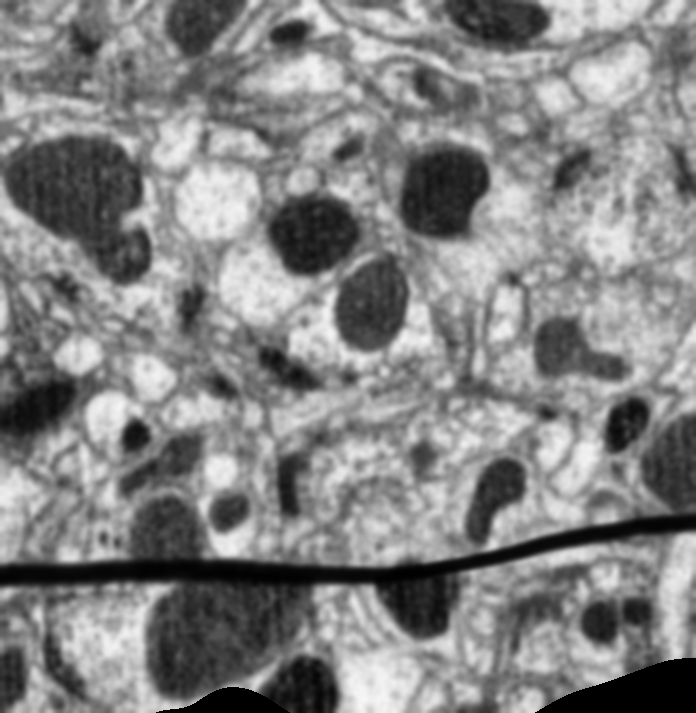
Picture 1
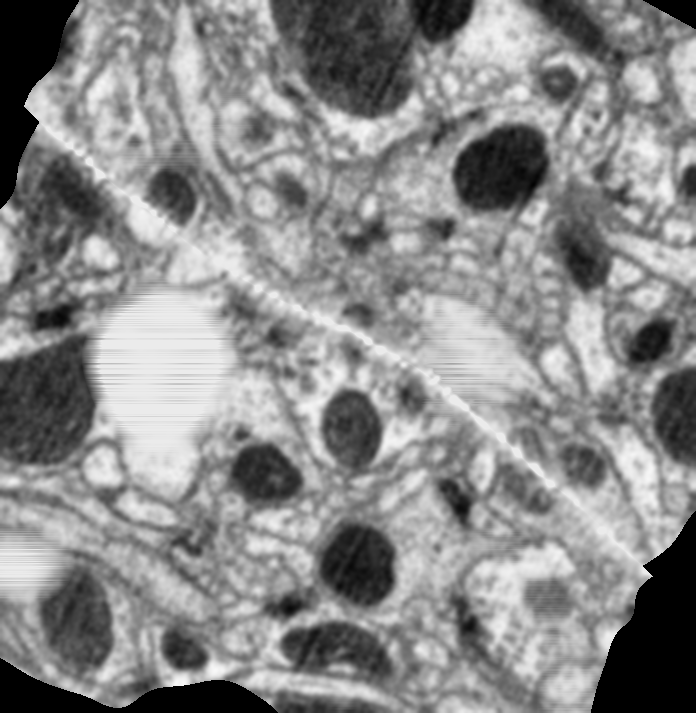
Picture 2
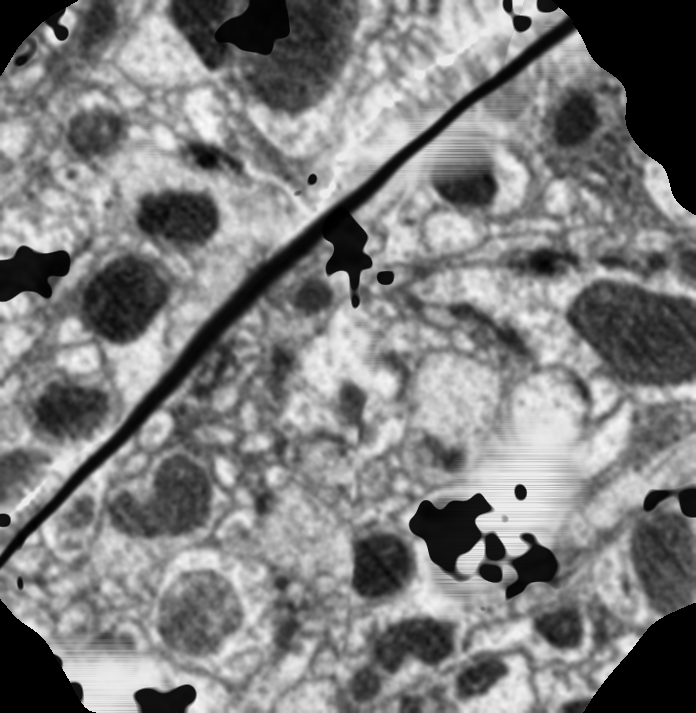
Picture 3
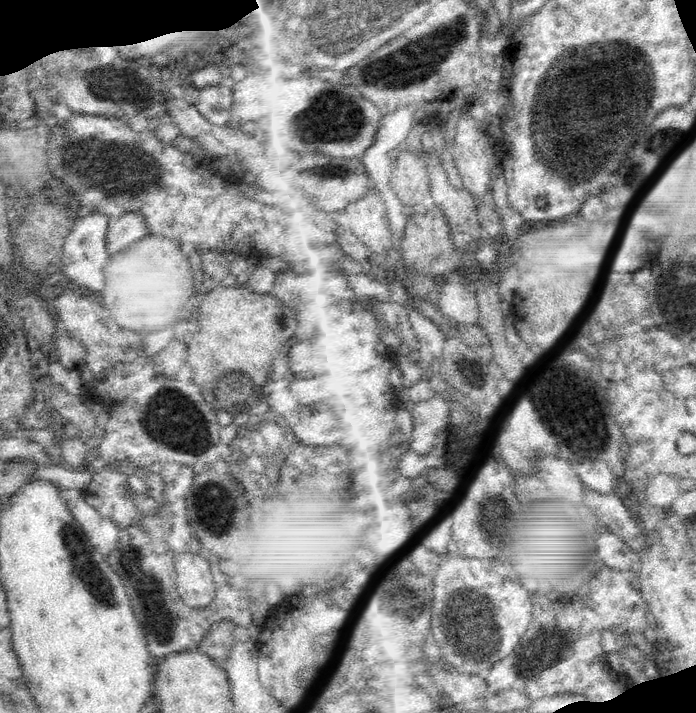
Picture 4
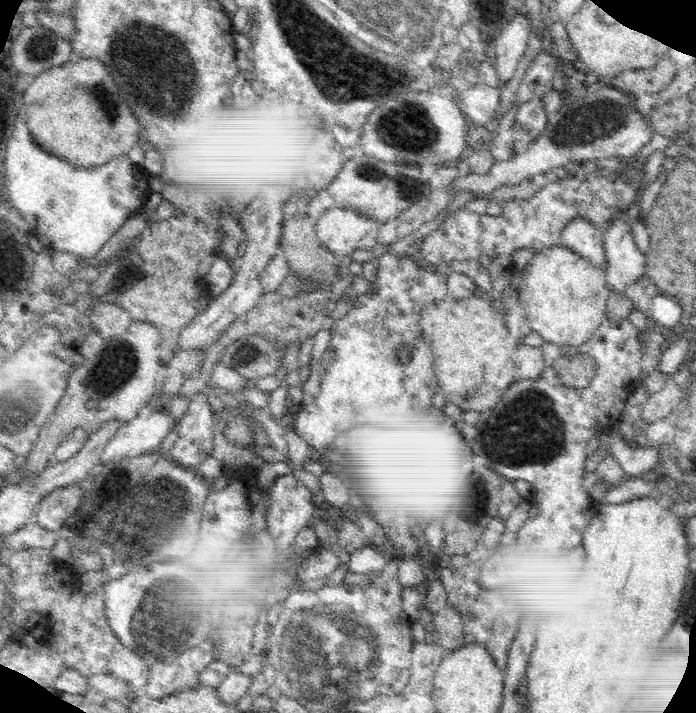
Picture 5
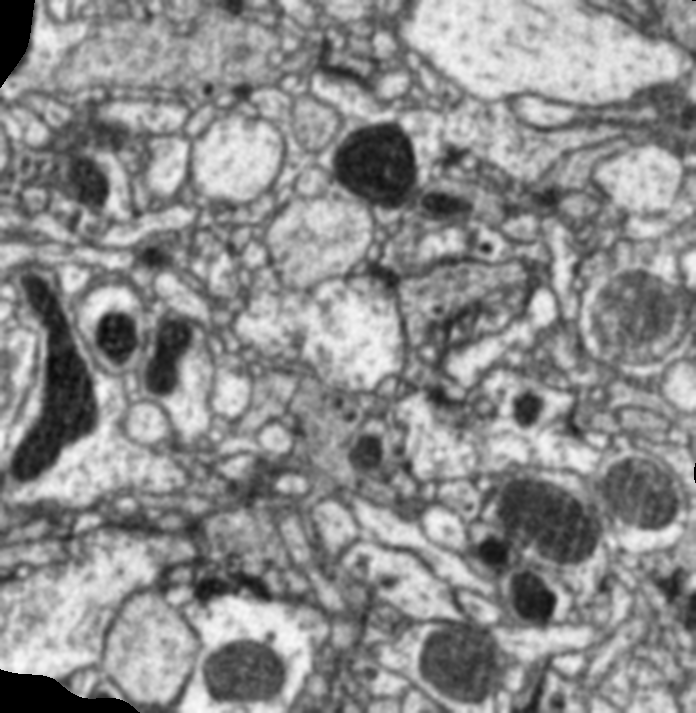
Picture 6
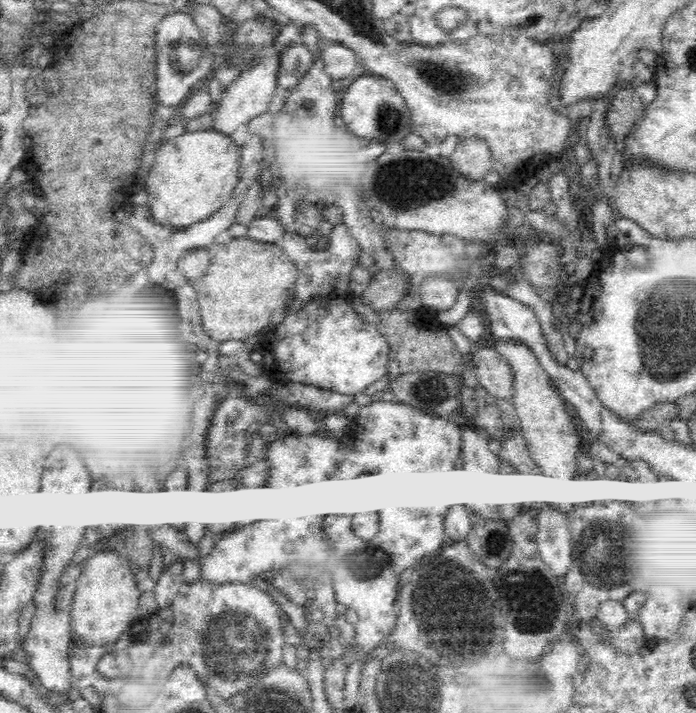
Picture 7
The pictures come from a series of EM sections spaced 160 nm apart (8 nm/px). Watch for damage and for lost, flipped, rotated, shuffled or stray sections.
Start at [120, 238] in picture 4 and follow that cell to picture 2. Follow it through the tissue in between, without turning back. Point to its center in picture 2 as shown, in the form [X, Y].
[103, 467]

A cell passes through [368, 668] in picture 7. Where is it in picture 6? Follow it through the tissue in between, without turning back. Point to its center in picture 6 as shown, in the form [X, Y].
[681, 460]

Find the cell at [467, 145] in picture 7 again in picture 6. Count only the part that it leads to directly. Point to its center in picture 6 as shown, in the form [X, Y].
[147, 424]

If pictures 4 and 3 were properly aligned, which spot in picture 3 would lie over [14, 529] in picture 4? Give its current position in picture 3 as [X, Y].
[537, 687]

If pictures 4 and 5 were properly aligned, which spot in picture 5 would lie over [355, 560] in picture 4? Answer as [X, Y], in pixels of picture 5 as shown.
[334, 541]

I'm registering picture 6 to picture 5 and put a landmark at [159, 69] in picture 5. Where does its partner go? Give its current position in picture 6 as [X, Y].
[101, 596]

